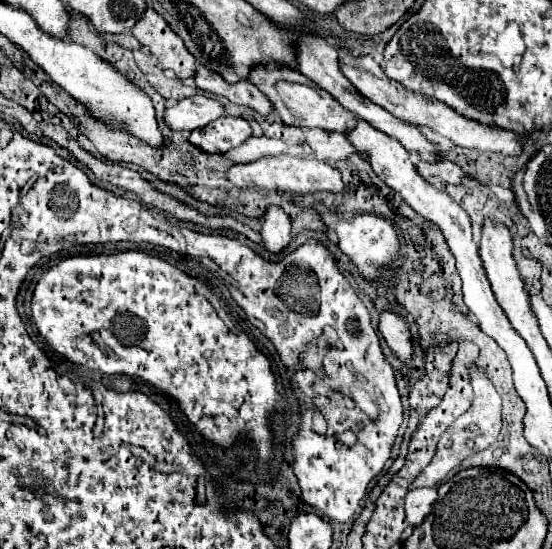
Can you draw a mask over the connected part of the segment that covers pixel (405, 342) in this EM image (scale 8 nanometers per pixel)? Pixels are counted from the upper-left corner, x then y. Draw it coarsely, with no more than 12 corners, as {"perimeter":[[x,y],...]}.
{"perimeter":[[379,311],[379,331],[403,363],[413,363],[413,333],[403,315]]}

